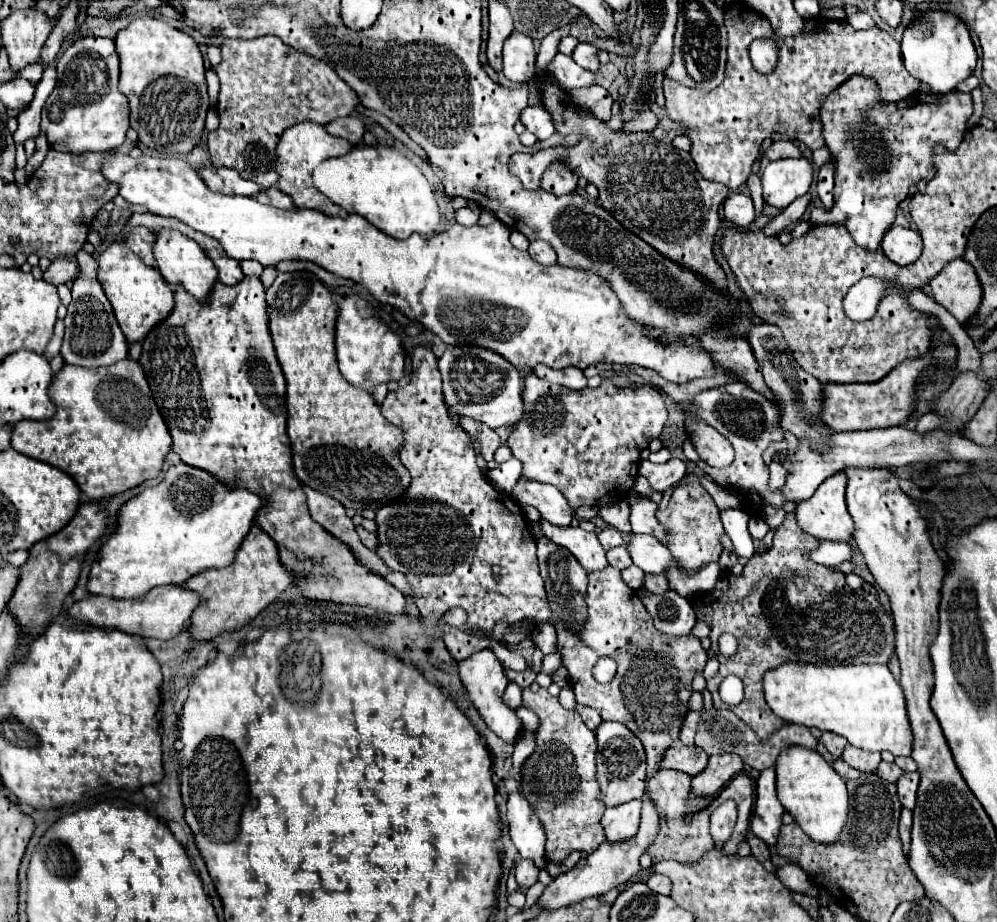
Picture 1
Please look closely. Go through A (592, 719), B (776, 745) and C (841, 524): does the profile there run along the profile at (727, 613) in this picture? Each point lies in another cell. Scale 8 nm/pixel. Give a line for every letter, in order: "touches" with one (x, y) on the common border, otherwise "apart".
A: apart
B: touches (747, 724)
C: touches (804, 530)

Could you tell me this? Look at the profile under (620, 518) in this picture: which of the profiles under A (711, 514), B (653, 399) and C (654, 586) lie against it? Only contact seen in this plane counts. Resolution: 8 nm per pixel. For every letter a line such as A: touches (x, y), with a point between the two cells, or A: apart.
A: apart
B: touches (612, 503)
C: apart

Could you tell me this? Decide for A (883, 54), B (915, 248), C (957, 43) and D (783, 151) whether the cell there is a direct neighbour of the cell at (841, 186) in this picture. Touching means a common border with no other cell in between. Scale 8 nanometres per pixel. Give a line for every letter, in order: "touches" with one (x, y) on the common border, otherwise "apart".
A: touches (838, 86)
B: touches (883, 236)
C: touches (942, 94)
D: apart

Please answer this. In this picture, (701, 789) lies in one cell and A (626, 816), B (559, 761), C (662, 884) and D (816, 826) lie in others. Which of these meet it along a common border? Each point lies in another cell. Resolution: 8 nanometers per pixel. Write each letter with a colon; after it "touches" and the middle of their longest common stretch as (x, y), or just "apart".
A: apart
B: apart
C: apart
D: apart

